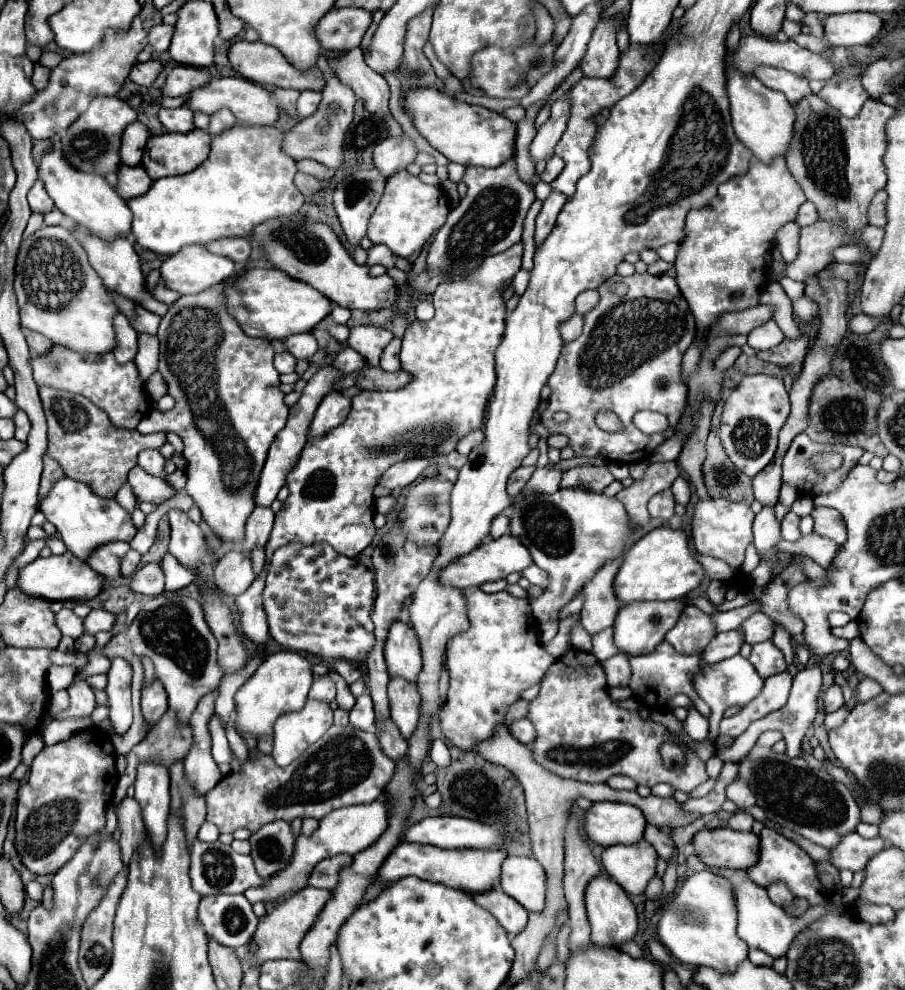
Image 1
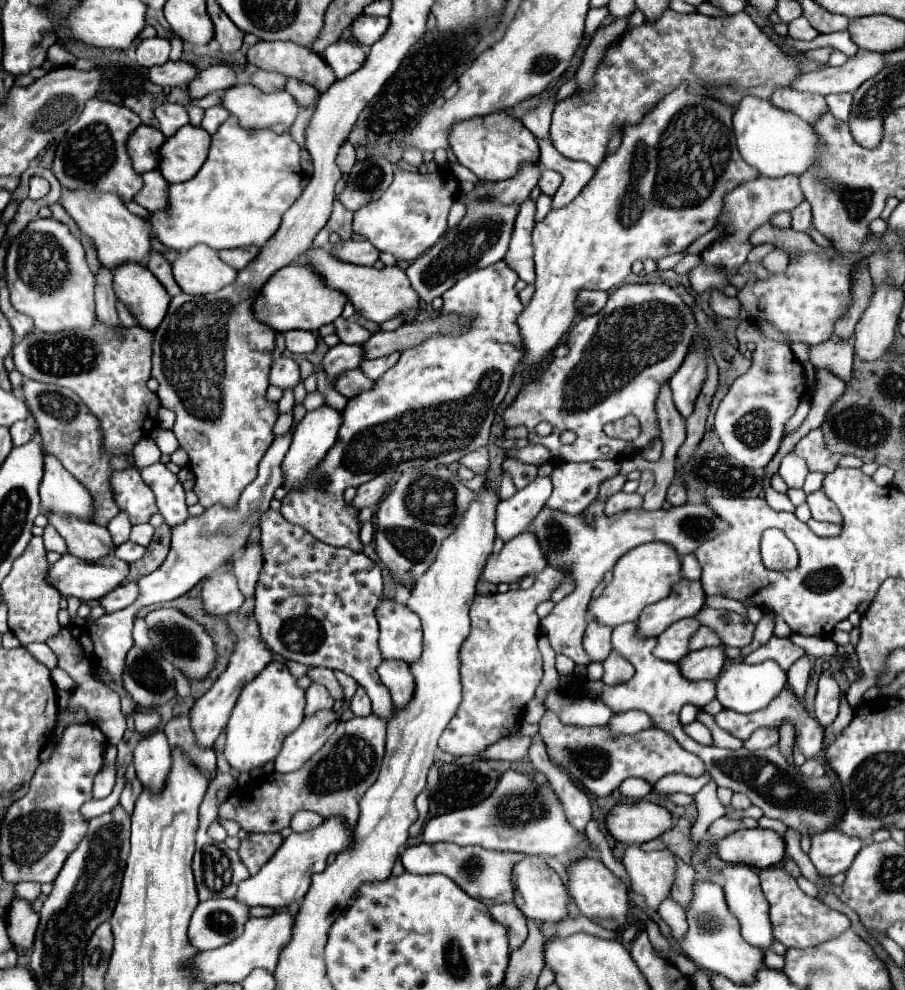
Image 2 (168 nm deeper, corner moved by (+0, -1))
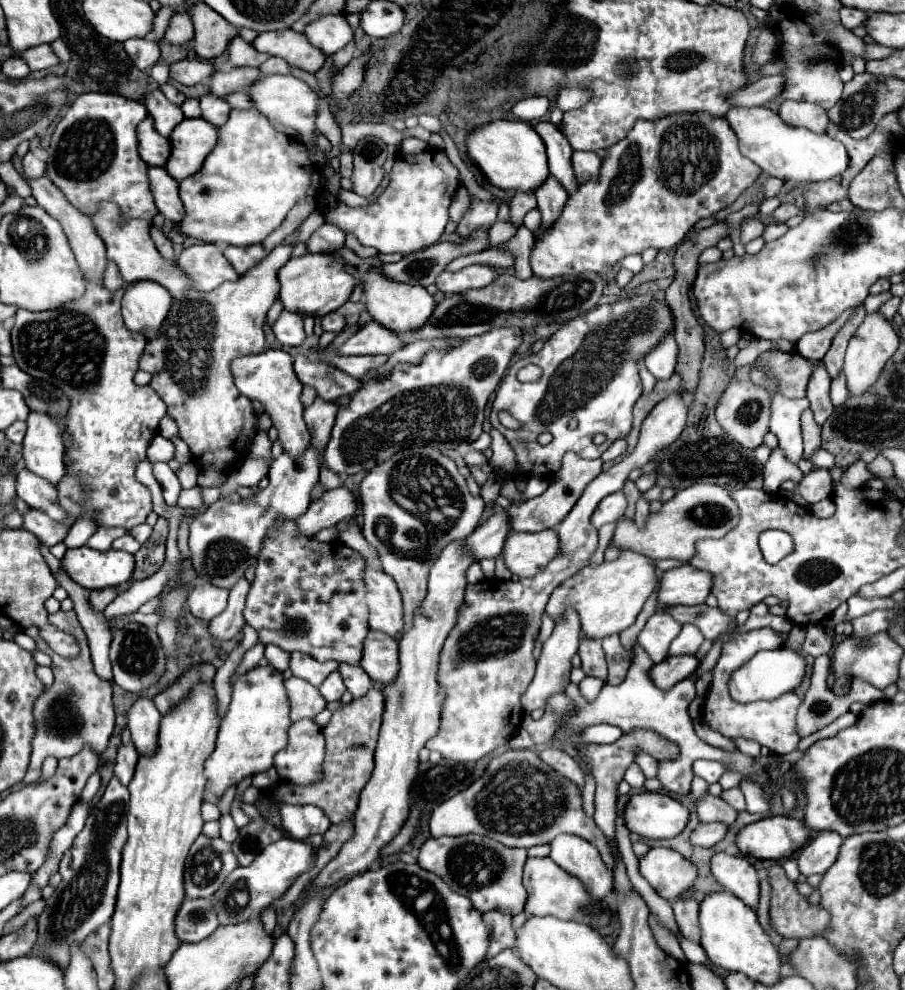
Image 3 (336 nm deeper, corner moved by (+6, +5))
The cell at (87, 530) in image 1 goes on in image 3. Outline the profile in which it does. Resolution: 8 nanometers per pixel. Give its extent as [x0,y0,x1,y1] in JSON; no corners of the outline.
[22,415,66,487]

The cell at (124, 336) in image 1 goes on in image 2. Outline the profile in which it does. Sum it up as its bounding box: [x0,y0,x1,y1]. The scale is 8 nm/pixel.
[94,265,120,327]

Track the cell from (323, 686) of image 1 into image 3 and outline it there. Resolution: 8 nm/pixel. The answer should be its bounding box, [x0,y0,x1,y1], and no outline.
[284,677,326,721]

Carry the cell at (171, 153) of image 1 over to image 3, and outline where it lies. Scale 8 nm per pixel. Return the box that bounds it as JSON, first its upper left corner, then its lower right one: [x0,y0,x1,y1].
[164,117,218,179]

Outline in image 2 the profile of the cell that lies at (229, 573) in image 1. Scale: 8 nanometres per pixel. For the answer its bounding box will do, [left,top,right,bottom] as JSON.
[202,569,244,615]

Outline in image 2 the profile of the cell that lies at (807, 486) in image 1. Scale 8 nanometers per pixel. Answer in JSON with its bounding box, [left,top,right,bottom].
[796,429,842,473]

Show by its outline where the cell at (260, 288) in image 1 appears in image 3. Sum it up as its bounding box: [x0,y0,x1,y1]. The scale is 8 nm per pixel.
[278,253,356,317]

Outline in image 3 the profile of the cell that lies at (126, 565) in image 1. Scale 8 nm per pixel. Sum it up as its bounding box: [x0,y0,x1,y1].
[112,533,140,553]

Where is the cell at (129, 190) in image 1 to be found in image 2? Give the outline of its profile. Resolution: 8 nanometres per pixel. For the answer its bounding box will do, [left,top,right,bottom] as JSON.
[136,169,170,211]

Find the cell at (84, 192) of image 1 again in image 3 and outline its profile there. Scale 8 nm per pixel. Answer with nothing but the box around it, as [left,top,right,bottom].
[92,201,190,299]

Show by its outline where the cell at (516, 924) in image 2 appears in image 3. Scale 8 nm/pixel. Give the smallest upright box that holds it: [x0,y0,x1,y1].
[484,911,516,959]

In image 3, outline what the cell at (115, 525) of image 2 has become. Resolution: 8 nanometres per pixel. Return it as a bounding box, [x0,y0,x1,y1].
[86,527,126,551]

